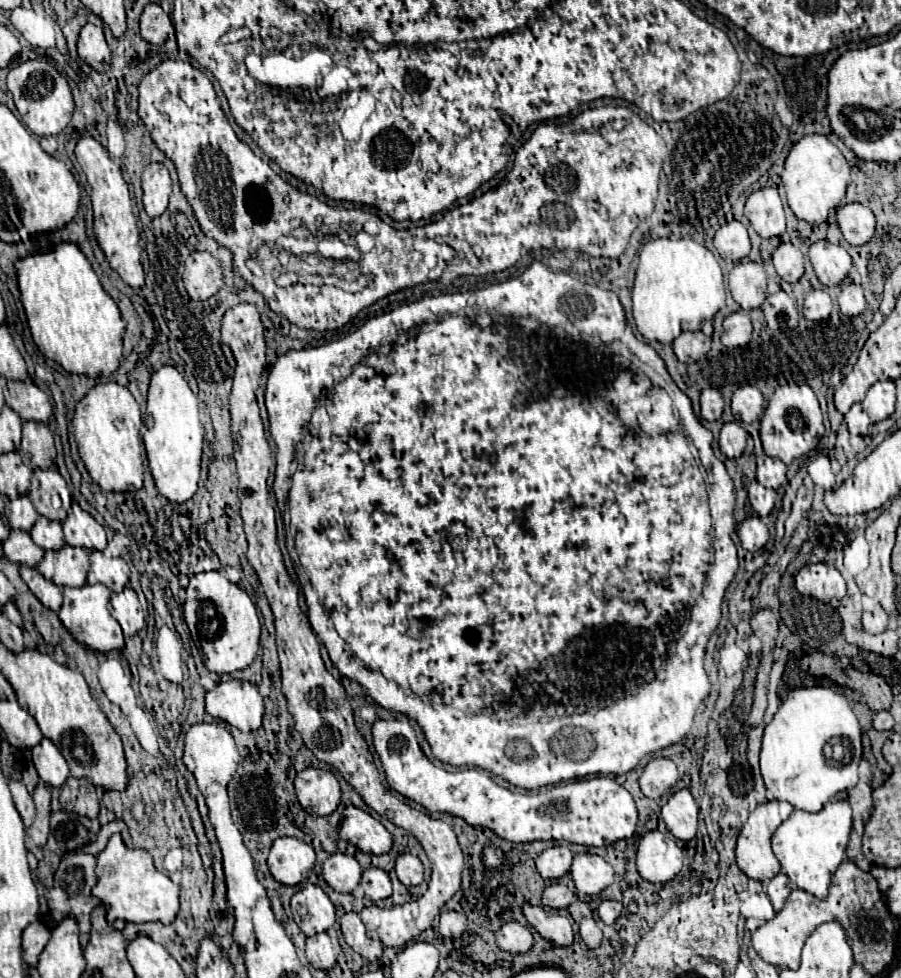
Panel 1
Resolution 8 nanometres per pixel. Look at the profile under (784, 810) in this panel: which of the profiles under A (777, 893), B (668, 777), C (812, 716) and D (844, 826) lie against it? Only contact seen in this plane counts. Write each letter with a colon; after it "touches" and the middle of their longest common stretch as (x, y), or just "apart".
A: touches (772, 877)
B: apart
C: touches (785, 801)
D: touches (771, 841)

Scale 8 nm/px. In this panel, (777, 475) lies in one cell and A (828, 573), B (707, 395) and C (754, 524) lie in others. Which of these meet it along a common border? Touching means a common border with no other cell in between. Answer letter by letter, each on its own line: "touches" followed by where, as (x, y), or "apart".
A: apart
B: apart
C: apart

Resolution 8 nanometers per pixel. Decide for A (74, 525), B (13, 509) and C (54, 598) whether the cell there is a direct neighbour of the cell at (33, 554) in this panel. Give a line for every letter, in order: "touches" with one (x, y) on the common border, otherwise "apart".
A: apart
B: touches (21, 528)
C: touches (28, 565)

